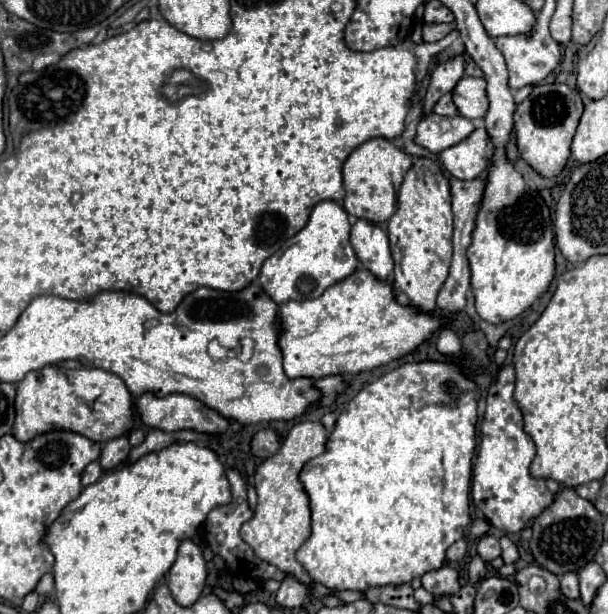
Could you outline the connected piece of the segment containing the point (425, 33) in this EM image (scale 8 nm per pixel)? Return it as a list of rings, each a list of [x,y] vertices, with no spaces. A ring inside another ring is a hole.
[[[440,23],[440,25],[424,25],[424,29],[422,29],[422,37],[424,37],[424,41],[428,41],[428,43],[432,43],[432,41],[440,41],[442,37],[446,37],[450,31],[454,29],[454,25],[450,25],[450,23]]]

